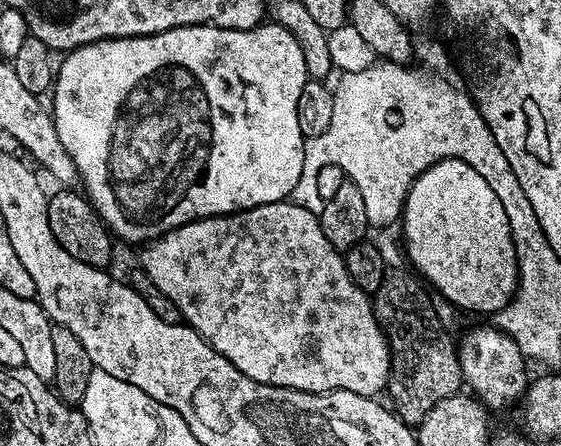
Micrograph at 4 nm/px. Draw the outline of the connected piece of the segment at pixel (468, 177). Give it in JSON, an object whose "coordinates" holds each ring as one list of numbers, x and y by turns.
{"coordinates":[[448,157,423,171,423,175,415,179,405,197,399,229,405,232,405,253,410,261,408,264,451,304,461,309,470,309,473,313,493,315,512,301,513,294,517,292,517,256,511,239,511,227,507,223,507,211,503,211,499,195,491,191,487,179,483,179,475,167]]}

